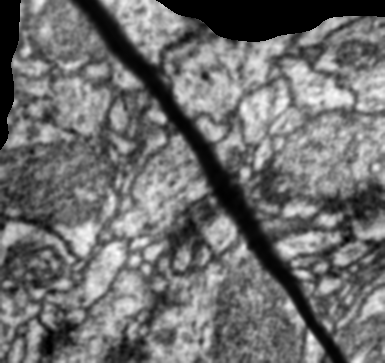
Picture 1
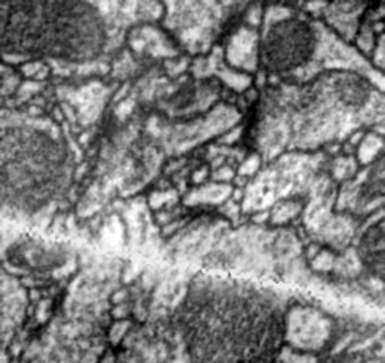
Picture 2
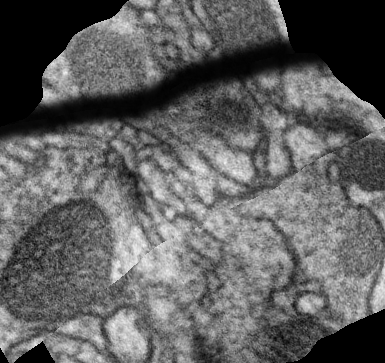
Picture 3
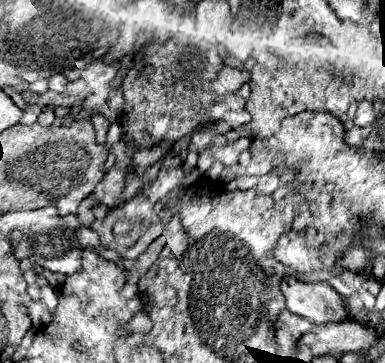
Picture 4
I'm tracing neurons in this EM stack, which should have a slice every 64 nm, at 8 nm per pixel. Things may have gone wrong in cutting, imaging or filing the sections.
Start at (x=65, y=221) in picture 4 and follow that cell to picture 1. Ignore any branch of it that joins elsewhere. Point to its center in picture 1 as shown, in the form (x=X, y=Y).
(x=31, y=260)

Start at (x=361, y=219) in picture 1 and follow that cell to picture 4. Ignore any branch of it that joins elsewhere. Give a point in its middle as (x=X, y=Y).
(x=365, y=117)

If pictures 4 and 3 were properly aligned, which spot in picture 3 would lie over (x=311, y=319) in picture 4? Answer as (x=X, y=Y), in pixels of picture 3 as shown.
(x=109, y=343)

